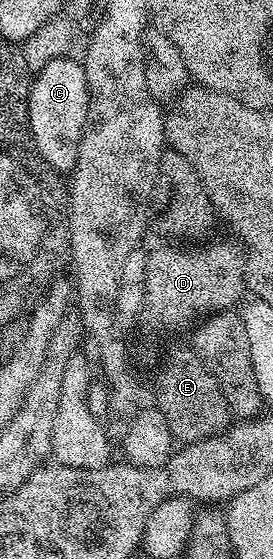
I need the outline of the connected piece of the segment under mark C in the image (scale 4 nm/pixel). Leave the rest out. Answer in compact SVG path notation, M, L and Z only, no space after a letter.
M72 56L50 60L46 68L35 71L27 94L28 123L36 151L59 172L71 172L76 167L78 148L88 125L90 99L83 61L75 62Z

